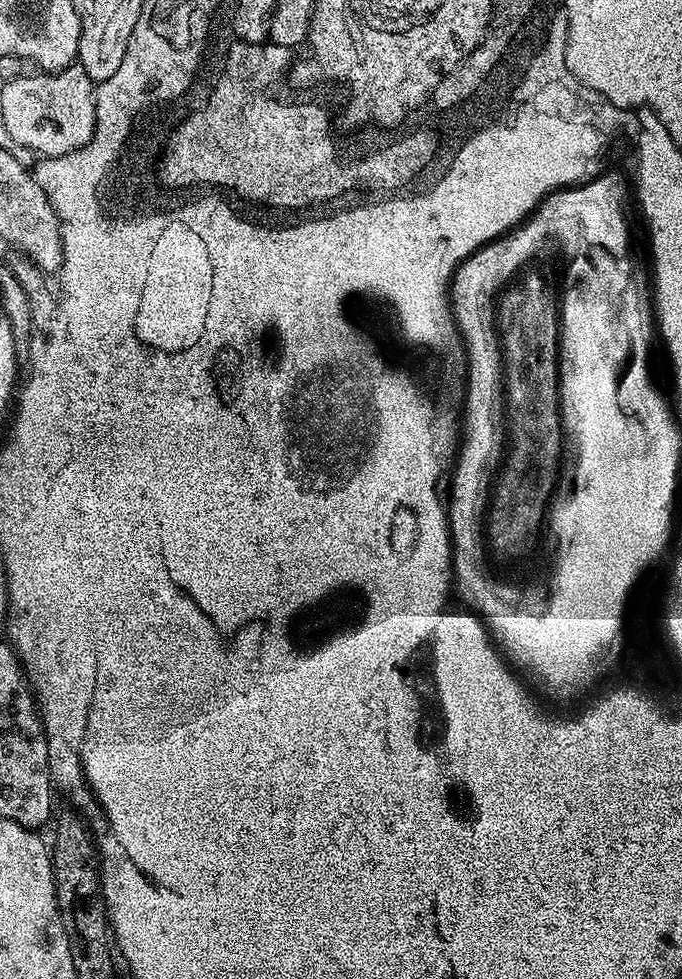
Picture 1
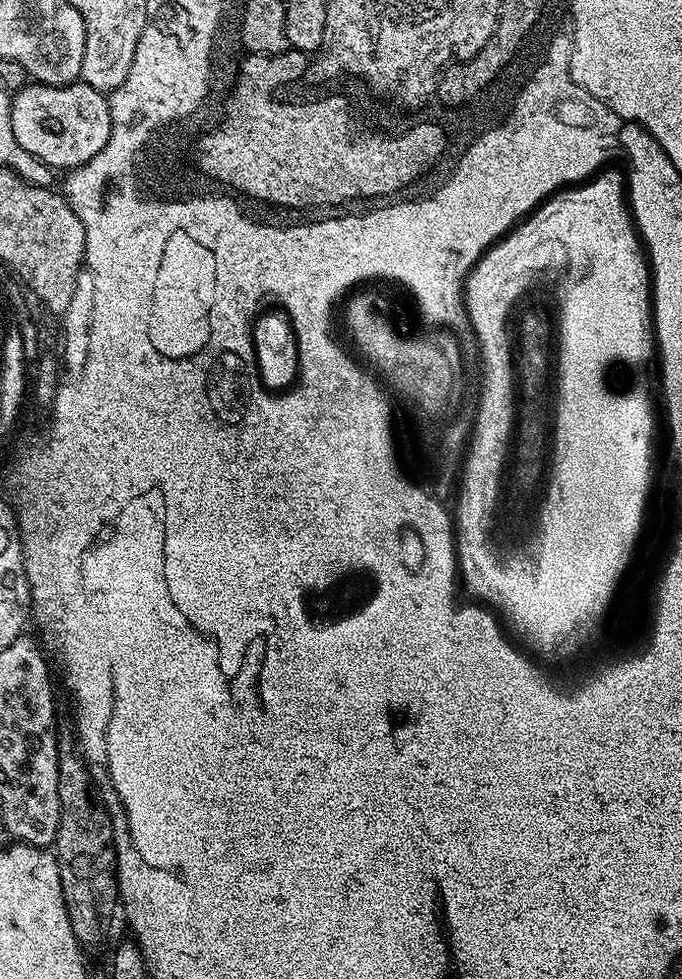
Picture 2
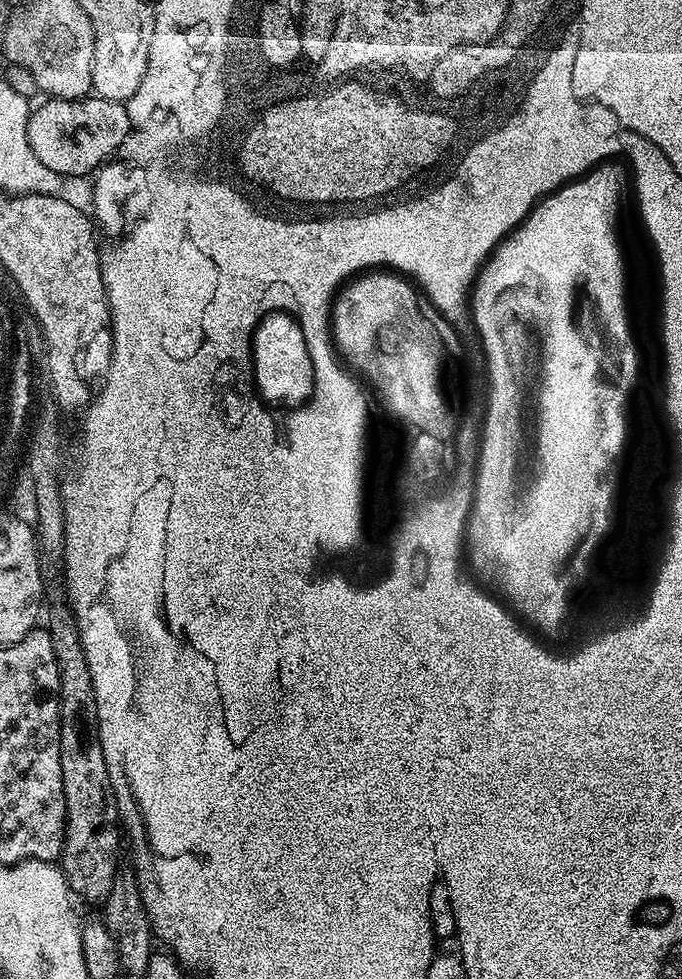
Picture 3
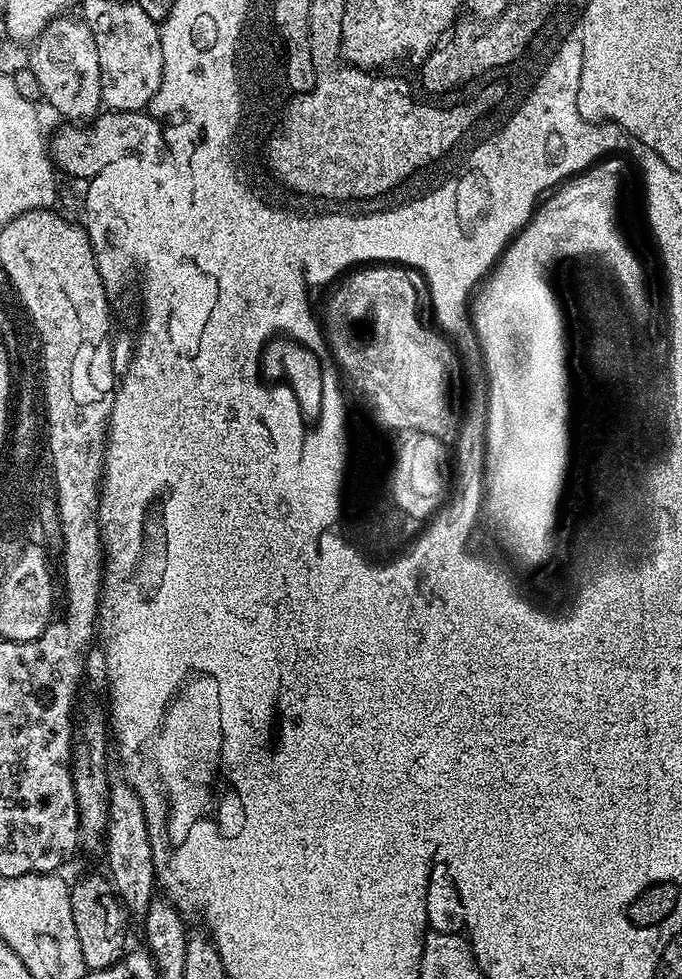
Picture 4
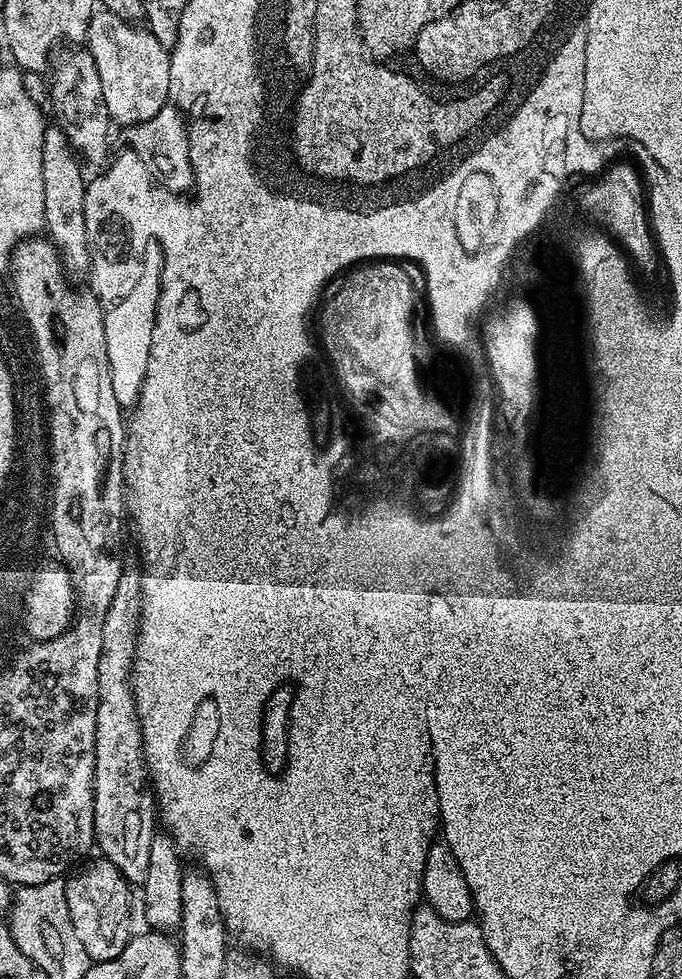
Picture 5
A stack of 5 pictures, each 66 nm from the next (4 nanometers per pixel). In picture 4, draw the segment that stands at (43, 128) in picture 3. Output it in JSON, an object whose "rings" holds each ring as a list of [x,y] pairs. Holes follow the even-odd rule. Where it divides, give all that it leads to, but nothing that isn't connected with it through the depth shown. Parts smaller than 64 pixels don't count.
{"rings":[[[104,110],[91,121],[90,126],[81,126],[76,122],[68,122],[56,132],[56,137],[50,140],[50,155],[55,167],[61,173],[66,172],[70,176],[77,176],[82,182],[88,182],[104,166],[110,164],[120,155],[120,144],[124,144],[124,124],[128,124],[128,132],[136,132],[140,136],[139,151],[161,150],[165,147],[164,126],[151,113],[145,111],[135,112],[129,116],[127,112]],[[64,171],[64,172],[63,172]]]}

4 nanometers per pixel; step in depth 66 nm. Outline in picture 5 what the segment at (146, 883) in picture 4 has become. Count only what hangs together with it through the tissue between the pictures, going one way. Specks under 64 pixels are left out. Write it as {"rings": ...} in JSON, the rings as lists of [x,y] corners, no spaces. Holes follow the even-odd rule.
{"rings":[[[127,555],[103,622],[95,722],[95,843],[97,849],[100,848],[99,853],[112,862],[132,886],[144,882],[148,876],[150,846],[156,833],[155,799],[148,783],[144,743],[131,680],[136,638],[143,615],[143,581],[141,557]]]}

